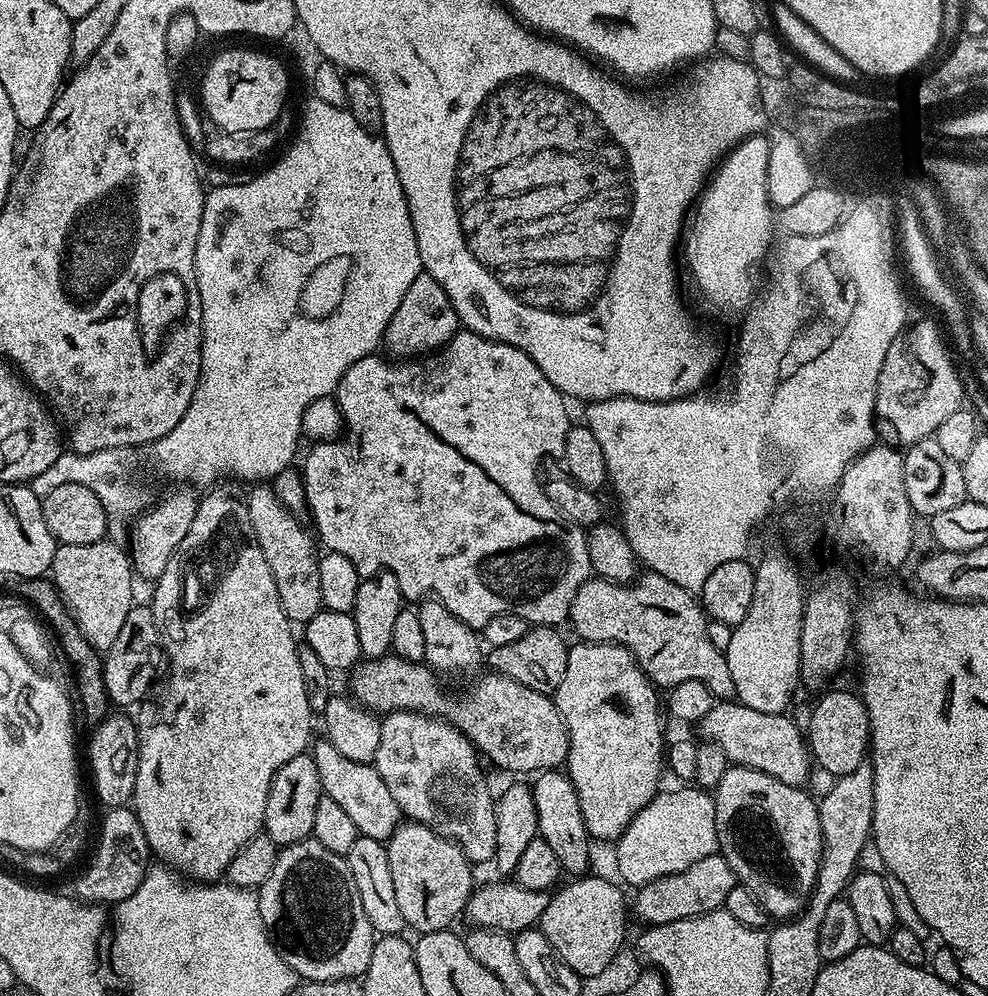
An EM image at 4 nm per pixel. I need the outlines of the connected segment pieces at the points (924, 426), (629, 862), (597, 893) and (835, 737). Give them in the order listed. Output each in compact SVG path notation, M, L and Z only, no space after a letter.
M920 320L904 331L886 350L882 374L878 374L874 423L883 443L889 446L911 446L935 437L938 426L965 403L961 373L952 365L953 353L932 320Z
M696 786L680 787L684 788L677 792L657 791L656 797L632 819L620 839L615 841L616 868L625 885L649 884L663 876L678 874L686 870L686 866L694 866L694 862L702 862L704 856L717 855L720 843L713 793Z
M592 875L573 879L573 884L566 885L561 892L553 891L538 925L550 938L550 946L562 954L566 966L582 978L600 976L611 966L616 951L624 944L624 923L628 920L624 913L625 889L619 883L611 884Z
M828 690L812 708L812 717L806 724L806 743L813 761L816 760L832 775L839 778L858 770L870 752L872 727L864 701L855 691L832 692Z

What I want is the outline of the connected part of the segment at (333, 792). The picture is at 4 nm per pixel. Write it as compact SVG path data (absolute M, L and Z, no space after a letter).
M327 738L321 739L321 744L313 743L310 755L318 766L321 793L334 798L334 802L338 802L338 806L342 806L342 810L350 814L359 835L387 842L400 827L402 813L398 802L394 802L390 789L386 787L386 782L382 782L382 774L378 774L375 766L344 757L339 750L334 750Z

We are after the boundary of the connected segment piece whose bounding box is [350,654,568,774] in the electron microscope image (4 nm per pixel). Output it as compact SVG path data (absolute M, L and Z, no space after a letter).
M395 654L369 659L351 669L350 676L352 676L351 695L369 712L377 714L421 712L424 716L443 718L452 727L460 729L464 737L476 747L477 753L489 765L497 764L508 772L539 774L545 770L559 769L568 759L568 731L564 725L564 719L556 709L555 699L549 693L530 690L522 686L522 682L514 682L514 678L506 678L499 672L488 670L479 678L473 679L472 689L461 700L455 700L440 685L441 677L427 664L423 662L415 664Z

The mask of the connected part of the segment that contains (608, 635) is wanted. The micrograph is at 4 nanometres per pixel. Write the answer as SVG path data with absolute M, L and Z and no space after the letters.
M645 571L631 584L590 578L574 594L568 620L579 639L593 644L620 644L629 648L636 664L653 685L671 690L678 682L702 682L721 701L733 699L736 691L724 653L710 642L709 617L693 593L674 586L670 578Z

